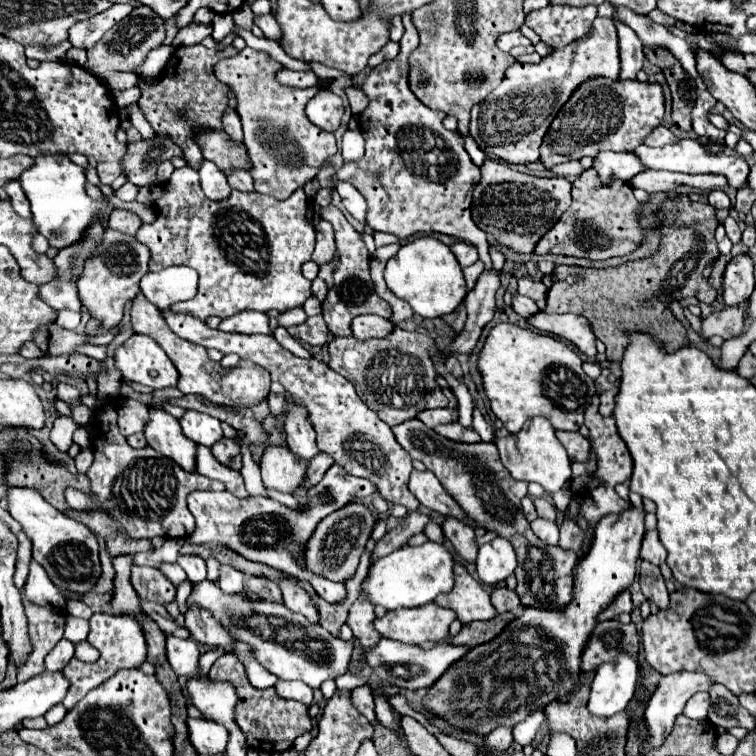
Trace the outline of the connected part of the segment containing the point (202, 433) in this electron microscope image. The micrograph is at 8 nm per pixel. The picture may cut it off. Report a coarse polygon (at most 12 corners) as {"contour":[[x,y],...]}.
{"contour":[[187,410],[179,420],[183,434],[211,448],[223,438],[221,422]]}

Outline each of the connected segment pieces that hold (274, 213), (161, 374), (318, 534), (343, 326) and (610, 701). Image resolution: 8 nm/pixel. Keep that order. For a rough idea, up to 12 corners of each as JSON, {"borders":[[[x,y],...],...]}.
{"borders":[[[175,170],[137,240],[151,272],[191,266],[203,322],[311,296],[315,230],[287,202],[203,196]],[[143,334],[117,348],[123,378],[151,390],[173,388],[177,368]],[[347,504],[305,548],[315,576],[345,584],[377,518]],[[333,204],[337,254],[319,276],[329,284],[323,318],[333,336],[351,336],[361,314],[391,318],[377,296],[361,234]],[[627,652],[601,664],[589,712],[613,716],[629,706],[639,664]]]}

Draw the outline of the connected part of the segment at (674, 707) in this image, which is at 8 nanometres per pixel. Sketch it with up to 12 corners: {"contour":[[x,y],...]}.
{"contour":[[675,672],[659,680],[645,708],[651,748],[669,736],[675,718],[709,676]]}

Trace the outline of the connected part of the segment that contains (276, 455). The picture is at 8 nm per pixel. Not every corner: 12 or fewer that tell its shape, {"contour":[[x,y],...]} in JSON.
{"contour":[[267,446],[259,466],[265,488],[295,494],[307,460]]}

